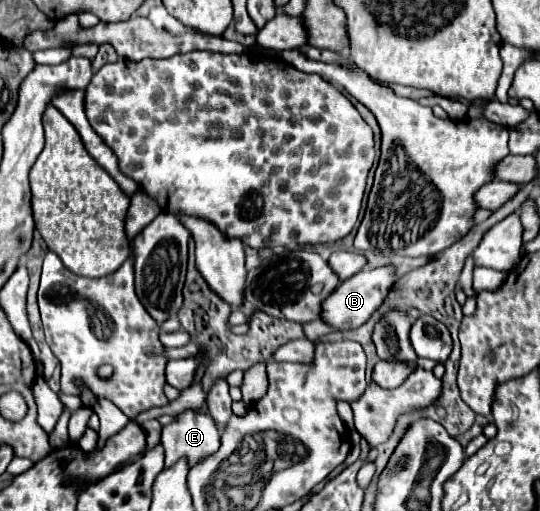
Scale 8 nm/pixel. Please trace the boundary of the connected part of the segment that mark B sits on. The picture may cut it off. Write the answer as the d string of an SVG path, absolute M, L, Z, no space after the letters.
M392 264L380 266L380 268L364 268L364 272L358 272L356 276L344 280L324 302L322 308L322 320L334 326L336 330L350 330L358 328L368 322L368 318L384 304L388 292L392 290L392 284L396 284L396 268Z

